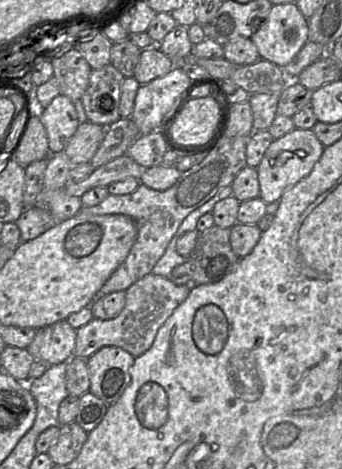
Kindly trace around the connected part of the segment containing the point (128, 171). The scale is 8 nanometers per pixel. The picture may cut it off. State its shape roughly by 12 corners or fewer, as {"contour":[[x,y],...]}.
{"contour":[[127,155],[95,168],[89,177],[64,187],[81,197],[95,187],[140,179],[144,168]]}

